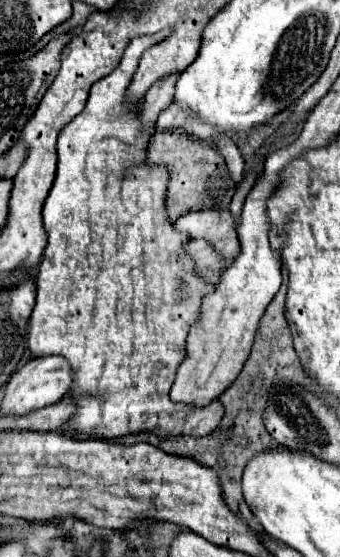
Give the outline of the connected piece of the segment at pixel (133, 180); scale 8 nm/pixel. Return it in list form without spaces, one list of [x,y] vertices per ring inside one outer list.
[[[162,30],[154,36],[134,38],[126,46],[118,68],[92,86],[86,108],[76,118],[72,118],[72,122],[68,122],[58,136],[58,172],[56,172],[54,186],[52,186],[52,190],[50,190],[46,202],[44,202],[44,214],[42,214],[44,216],[44,230],[46,230],[46,236],[48,236],[48,246],[44,250],[44,258],[38,266],[38,276],[36,276],[38,298],[36,298],[36,306],[32,310],[32,316],[28,320],[28,350],[32,352],[32,356],[38,356],[38,358],[48,356],[48,354],[60,354],[70,362],[70,366],[72,366],[72,386],[70,386],[68,394],[74,398],[76,412],[64,424],[64,432],[74,436],[74,438],[116,440],[116,438],[124,438],[124,436],[140,434],[140,432],[152,432],[160,440],[170,438],[170,436],[206,436],[218,426],[218,422],[224,416],[220,400],[212,400],[208,406],[192,406],[192,404],[172,402],[170,396],[168,396],[170,386],[172,386],[174,376],[176,376],[176,366],[186,358],[186,336],[188,336],[192,324],[196,324],[198,318],[200,318],[200,304],[202,304],[204,294],[212,292],[214,286],[202,282],[196,276],[196,270],[194,270],[192,262],[182,256],[182,244],[188,238],[184,234],[176,232],[174,226],[168,222],[168,216],[166,216],[166,210],[164,210],[164,194],[166,194],[166,180],[168,180],[166,168],[146,164],[146,148],[148,148],[148,142],[154,134],[154,126],[148,132],[148,128],[138,122],[140,104],[136,108],[134,106],[126,108],[126,104],[124,104],[126,102],[126,98],[124,98],[126,88],[132,80],[132,74],[138,68],[138,60],[142,56],[142,52],[146,48],[150,48],[152,44],[160,42],[162,38],[166,38],[168,34],[170,34],[170,30]]]

